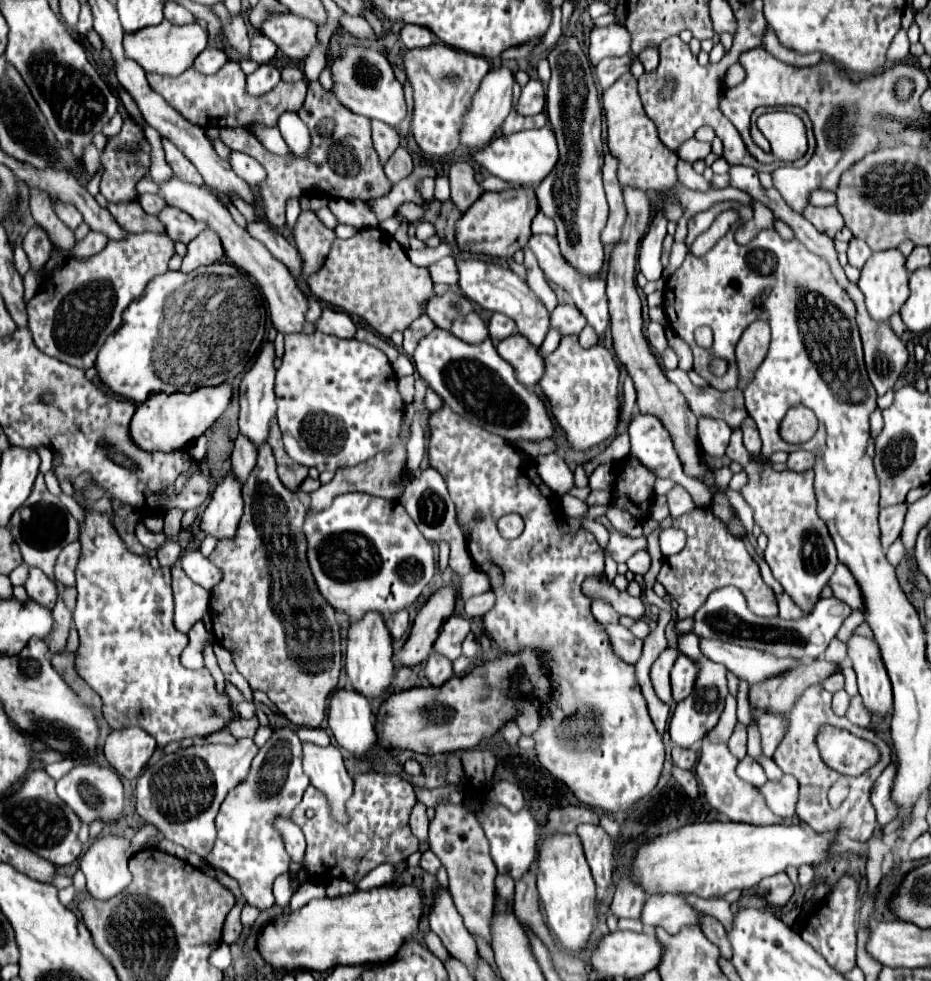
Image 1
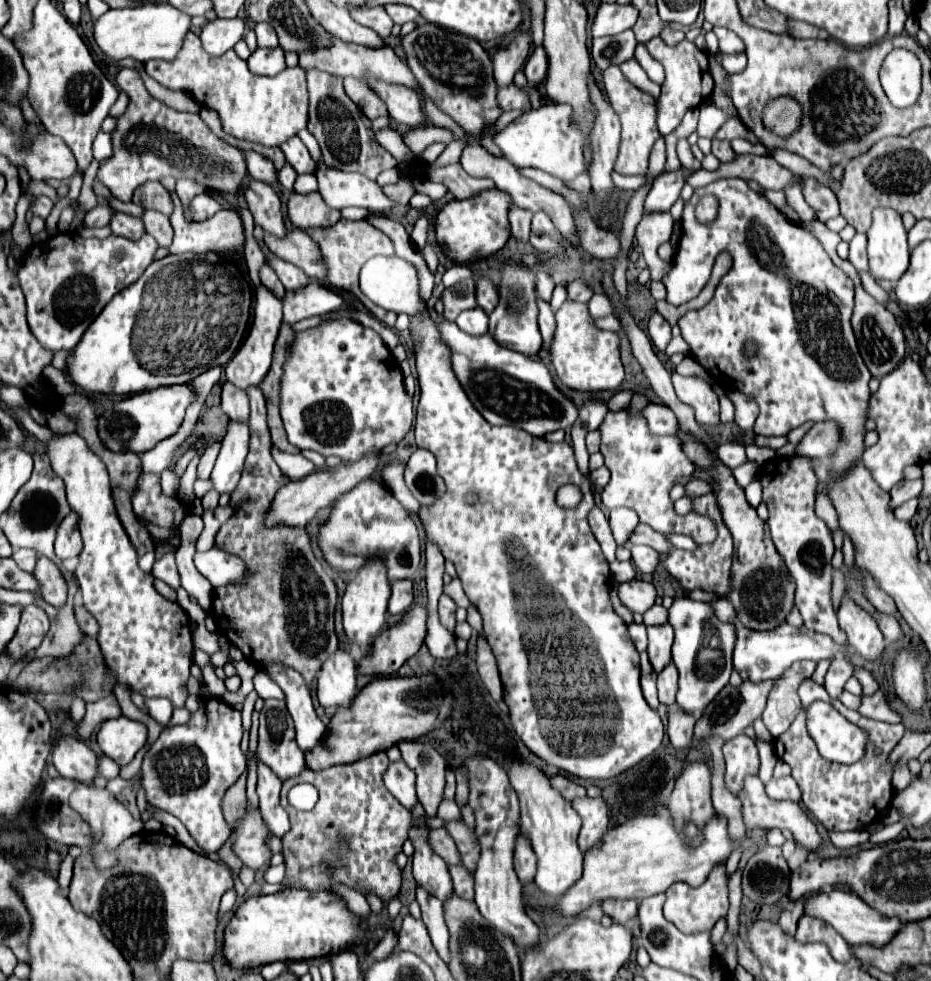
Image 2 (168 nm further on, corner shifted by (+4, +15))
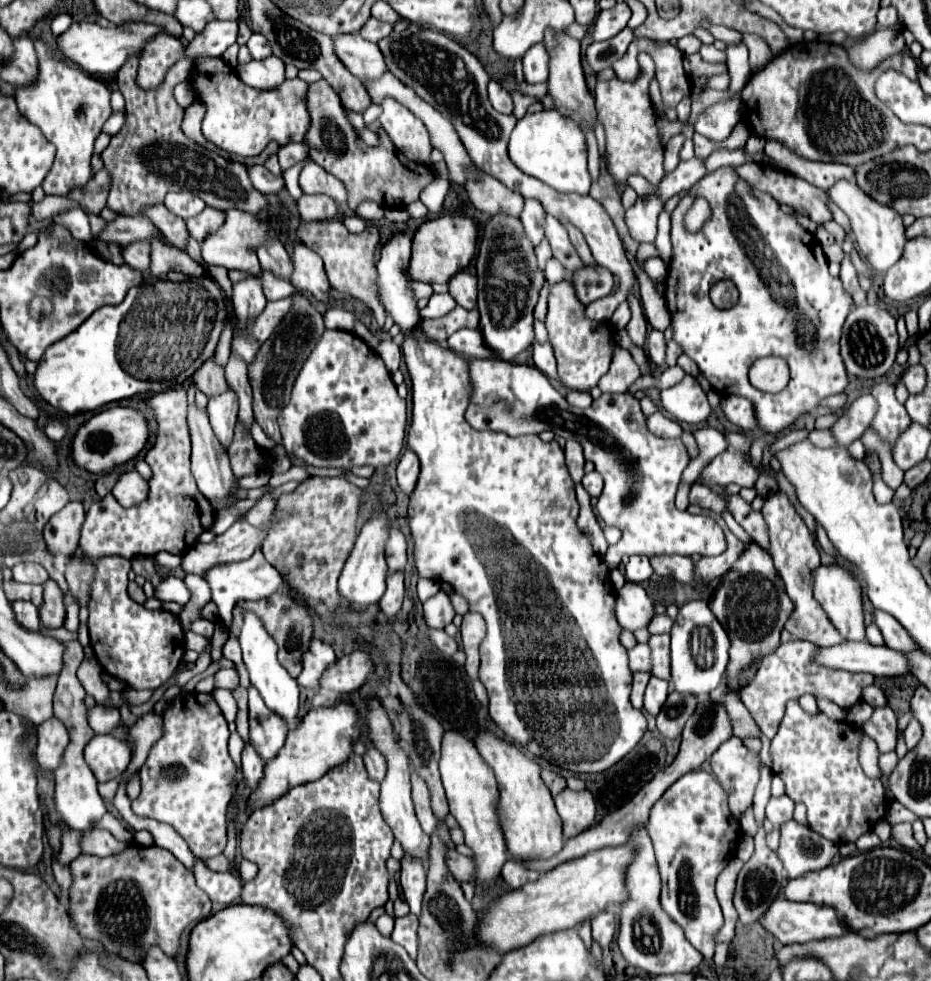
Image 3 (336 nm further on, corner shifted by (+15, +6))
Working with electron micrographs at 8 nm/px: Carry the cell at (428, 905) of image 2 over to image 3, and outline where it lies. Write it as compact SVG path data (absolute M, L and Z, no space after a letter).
M407 855L403 857L403 863L401 863L401 889L403 889L403 899L411 907L413 915L421 913L423 895L425 895L425 875L427 875L427 869L421 861L415 861Z

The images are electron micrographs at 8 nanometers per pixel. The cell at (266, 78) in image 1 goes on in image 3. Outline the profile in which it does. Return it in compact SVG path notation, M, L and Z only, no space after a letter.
M267 57L261 61L249 61L237 69L243 83L255 89L273 89L285 81L285 65L277 57Z

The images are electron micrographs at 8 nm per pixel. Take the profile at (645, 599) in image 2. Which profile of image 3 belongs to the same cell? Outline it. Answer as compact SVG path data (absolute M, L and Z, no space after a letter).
M625 583L617 591L615 615L621 627L635 631L645 627L653 617L653 603L639 583Z

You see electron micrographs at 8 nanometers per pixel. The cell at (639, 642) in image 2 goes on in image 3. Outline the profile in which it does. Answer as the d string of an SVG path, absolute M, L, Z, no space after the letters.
M637 643L633 649L627 651L627 655L629 655L631 671L649 671L649 661L651 661L649 645Z

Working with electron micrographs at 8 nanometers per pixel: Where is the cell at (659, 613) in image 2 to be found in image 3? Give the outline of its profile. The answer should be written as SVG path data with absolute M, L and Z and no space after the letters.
M655 615L653 621L649 621L647 631L649 633L669 633L671 625L673 625L673 621L667 615Z

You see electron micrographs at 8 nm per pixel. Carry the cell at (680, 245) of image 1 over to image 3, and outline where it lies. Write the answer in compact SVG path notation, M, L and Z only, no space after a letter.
M651 257L645 261L645 273L651 277L651 279L657 279L657 277L665 277L667 275L667 265L659 259L659 257Z

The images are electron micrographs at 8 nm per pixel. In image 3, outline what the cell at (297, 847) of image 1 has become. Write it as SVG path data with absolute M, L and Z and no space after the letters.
M247 743L243 749L243 777L245 777L245 783L249 785L251 793L255 793L255 789L263 777L263 761L259 759L259 755L251 747L251 743Z

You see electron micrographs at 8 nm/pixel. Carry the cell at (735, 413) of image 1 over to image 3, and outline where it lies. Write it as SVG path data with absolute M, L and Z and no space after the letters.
M673 340L668 341L665 358L666 365L668 367L675 366L677 364L677 359L681 354L683 354L683 351L679 345Z

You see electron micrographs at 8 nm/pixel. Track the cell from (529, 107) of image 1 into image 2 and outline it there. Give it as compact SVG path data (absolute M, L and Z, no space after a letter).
M544 46L534 48L532 56L528 58L528 62L524 66L524 74L534 84L540 84L546 78L546 74L548 74L548 56L546 56Z

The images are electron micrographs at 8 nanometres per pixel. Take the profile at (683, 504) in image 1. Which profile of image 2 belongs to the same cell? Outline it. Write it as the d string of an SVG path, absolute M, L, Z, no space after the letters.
M692 478L688 484L686 484L686 496L690 498L696 498L696 496L704 496L704 494L710 494L710 484L702 478Z

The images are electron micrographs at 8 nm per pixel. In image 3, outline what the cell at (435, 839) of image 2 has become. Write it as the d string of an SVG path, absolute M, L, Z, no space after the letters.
M453 847L445 849L445 863L457 881L471 881L473 861L465 855L459 855Z

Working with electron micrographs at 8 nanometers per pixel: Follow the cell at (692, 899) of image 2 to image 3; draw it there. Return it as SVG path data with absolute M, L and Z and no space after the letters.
M689 771L681 777L661 801L653 805L647 833L655 847L655 857L661 873L661 907L681 925L687 941L703 953L707 961L713 959L713 935L723 925L719 901L715 897L715 881L727 863L735 857L741 829L727 807L727 793L717 779L703 771Z

